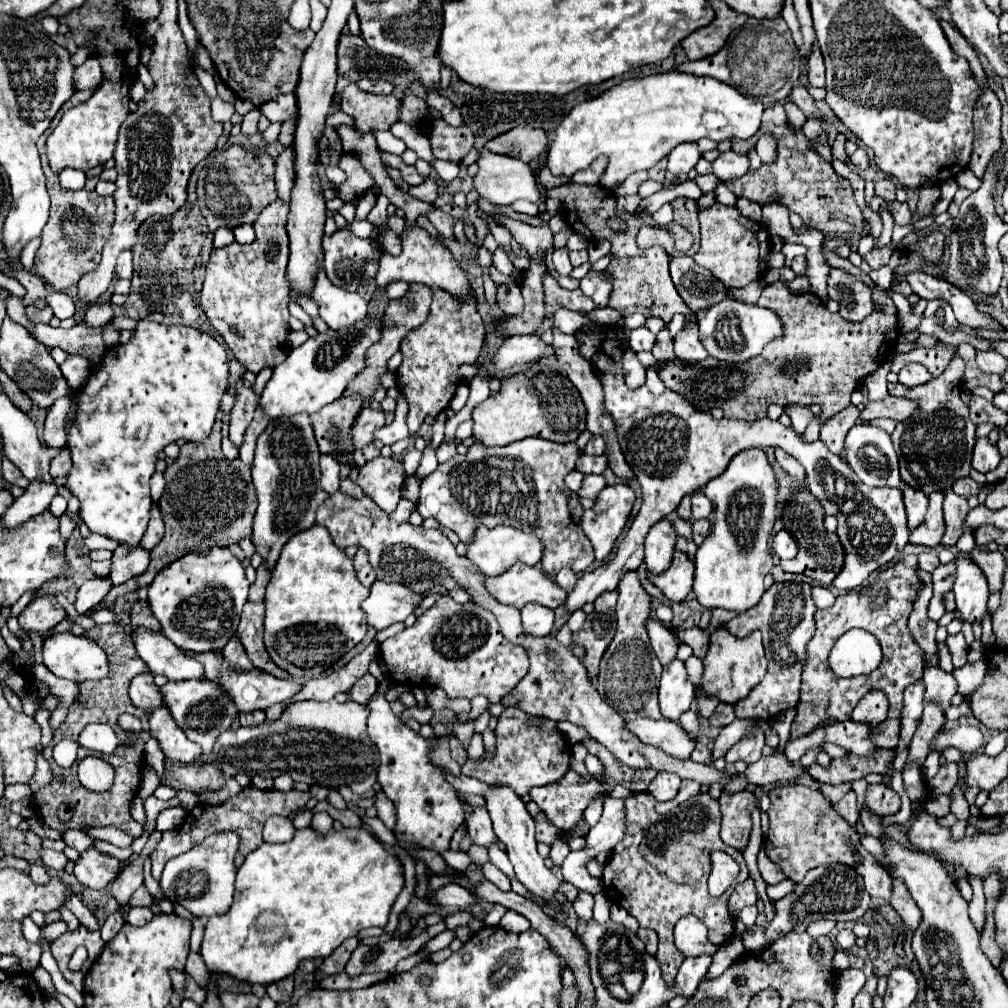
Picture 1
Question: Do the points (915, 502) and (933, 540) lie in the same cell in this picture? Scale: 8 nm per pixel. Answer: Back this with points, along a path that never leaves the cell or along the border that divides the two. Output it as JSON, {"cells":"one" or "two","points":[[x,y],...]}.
{"cells":"two","points":[[909,531],[915,530],[918,526],[920,526],[920,524],[922,524],[922,522],[924,522],[924,518],[926,517],[929,506],[929,495]]}

